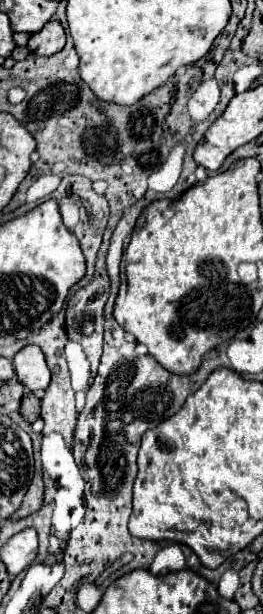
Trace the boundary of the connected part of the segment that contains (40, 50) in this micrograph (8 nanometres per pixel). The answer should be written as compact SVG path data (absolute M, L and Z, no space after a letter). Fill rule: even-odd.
M50 20L40 32L32 34L26 48L38 56L52 56L64 48L66 36L60 22Z

